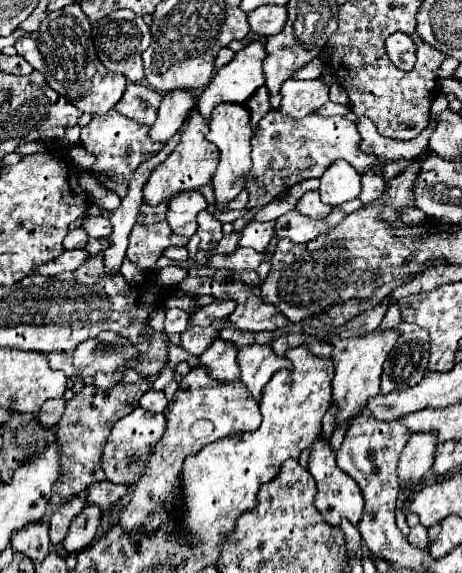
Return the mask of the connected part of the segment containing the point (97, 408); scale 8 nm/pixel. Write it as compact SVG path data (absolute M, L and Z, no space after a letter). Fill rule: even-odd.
M120 383L112 389L96 389L92 385L84 385L80 393L76 393L70 401L66 401L66 409L56 425L56 437L60 439L60 479L52 485L52 499L50 503L60 505L66 499L86 491L92 483L104 481L104 471L100 467L100 457L104 443L118 419L122 419L126 413L138 407L142 391L138 387ZM134 389L134 391L132 391Z

